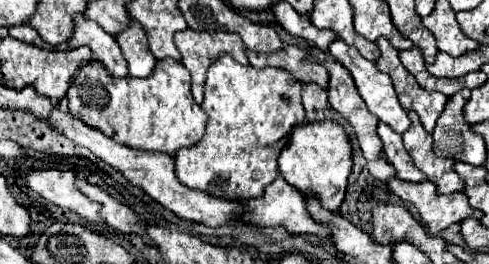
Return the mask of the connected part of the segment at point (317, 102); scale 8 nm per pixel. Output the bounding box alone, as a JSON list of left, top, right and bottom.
[303,83,329,123]

